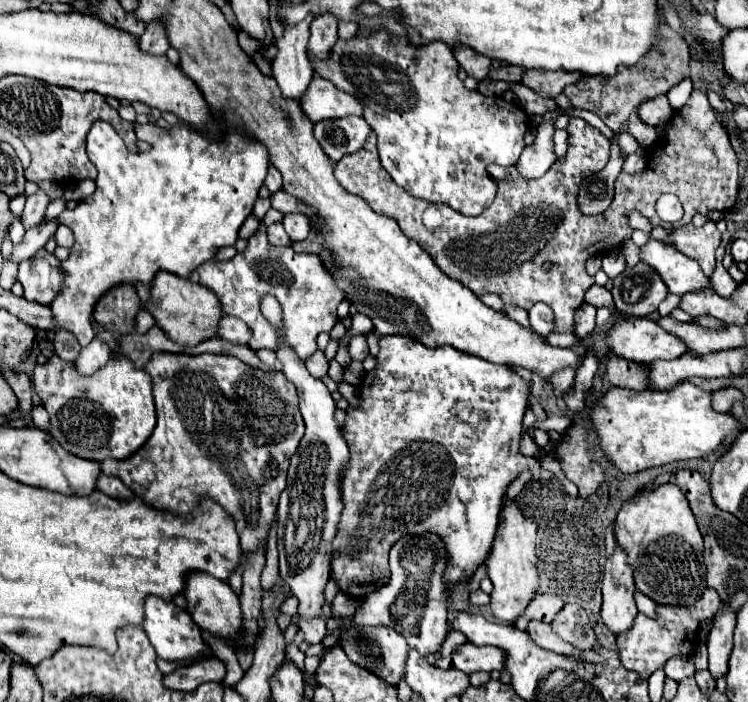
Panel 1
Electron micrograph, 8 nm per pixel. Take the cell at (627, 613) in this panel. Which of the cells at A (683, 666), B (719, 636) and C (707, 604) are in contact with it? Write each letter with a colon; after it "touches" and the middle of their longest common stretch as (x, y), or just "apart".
A: apart
B: apart
C: touches (630, 626)

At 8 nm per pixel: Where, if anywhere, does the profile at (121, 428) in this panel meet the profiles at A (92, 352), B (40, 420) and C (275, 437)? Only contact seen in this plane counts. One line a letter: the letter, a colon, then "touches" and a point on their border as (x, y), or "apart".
A: touches (95, 371)
B: touches (46, 411)
C: touches (154, 426)

